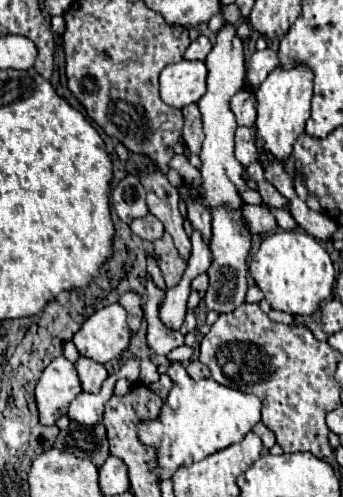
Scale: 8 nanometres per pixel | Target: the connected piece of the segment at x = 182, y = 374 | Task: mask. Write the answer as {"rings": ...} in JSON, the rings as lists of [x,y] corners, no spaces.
{"rings":[[[173,362],[167,370],[173,380],[173,390],[165,398],[165,406],[155,422],[139,424],[139,440],[157,448],[159,480],[171,478],[179,466],[203,460],[205,456],[241,442],[247,432],[261,420],[261,400],[247,392],[221,386],[213,378],[193,380],[185,366]]]}

